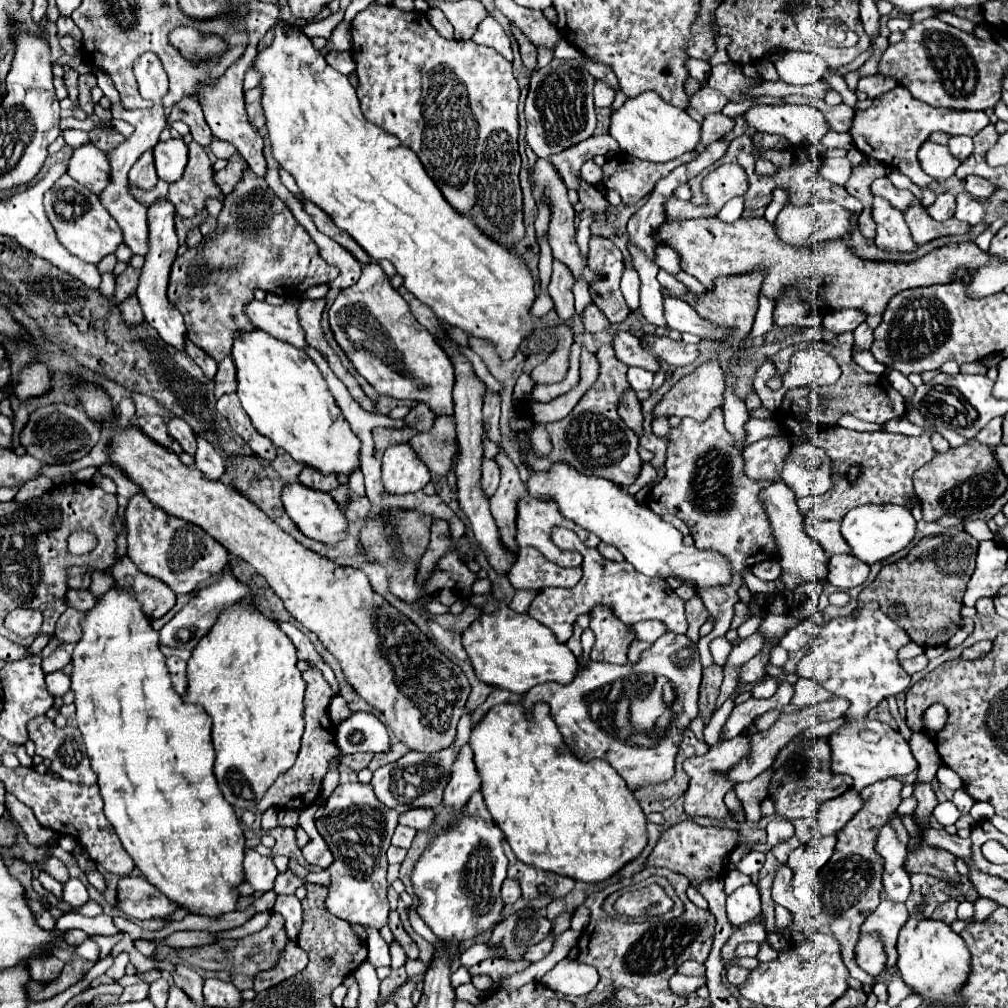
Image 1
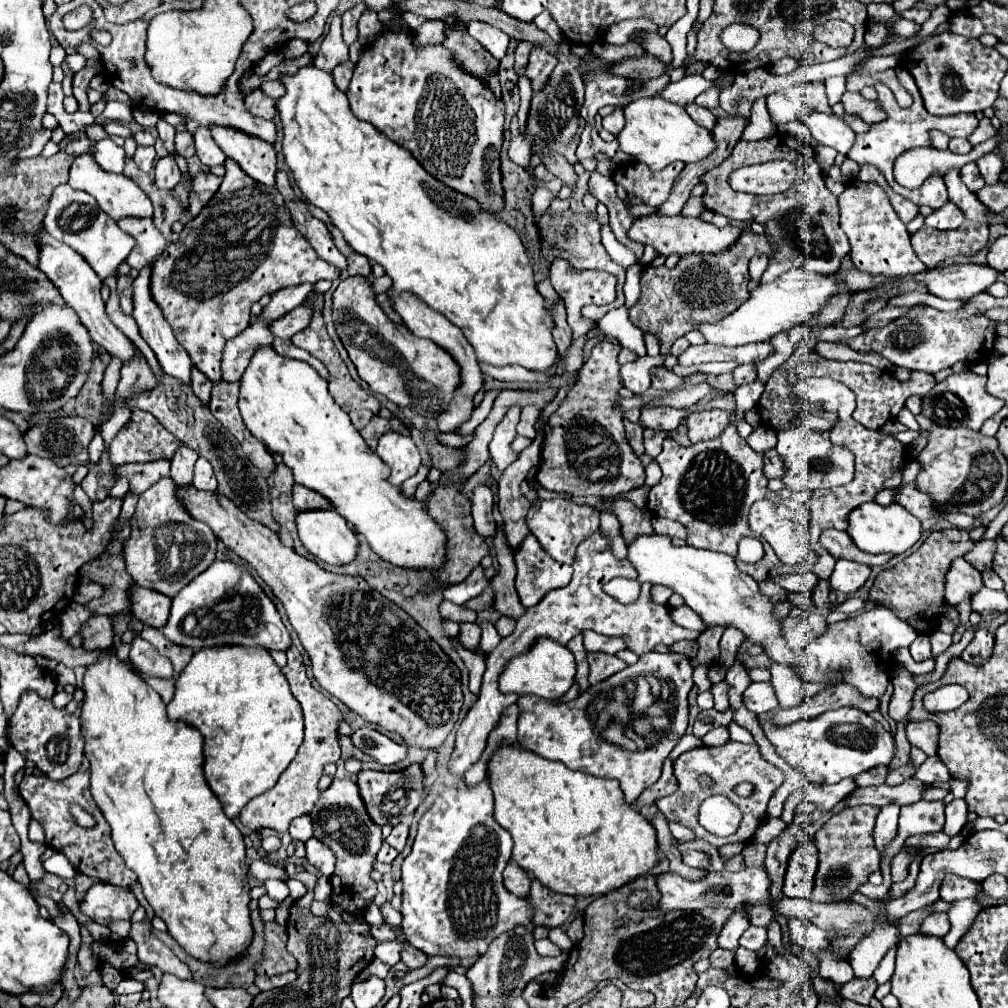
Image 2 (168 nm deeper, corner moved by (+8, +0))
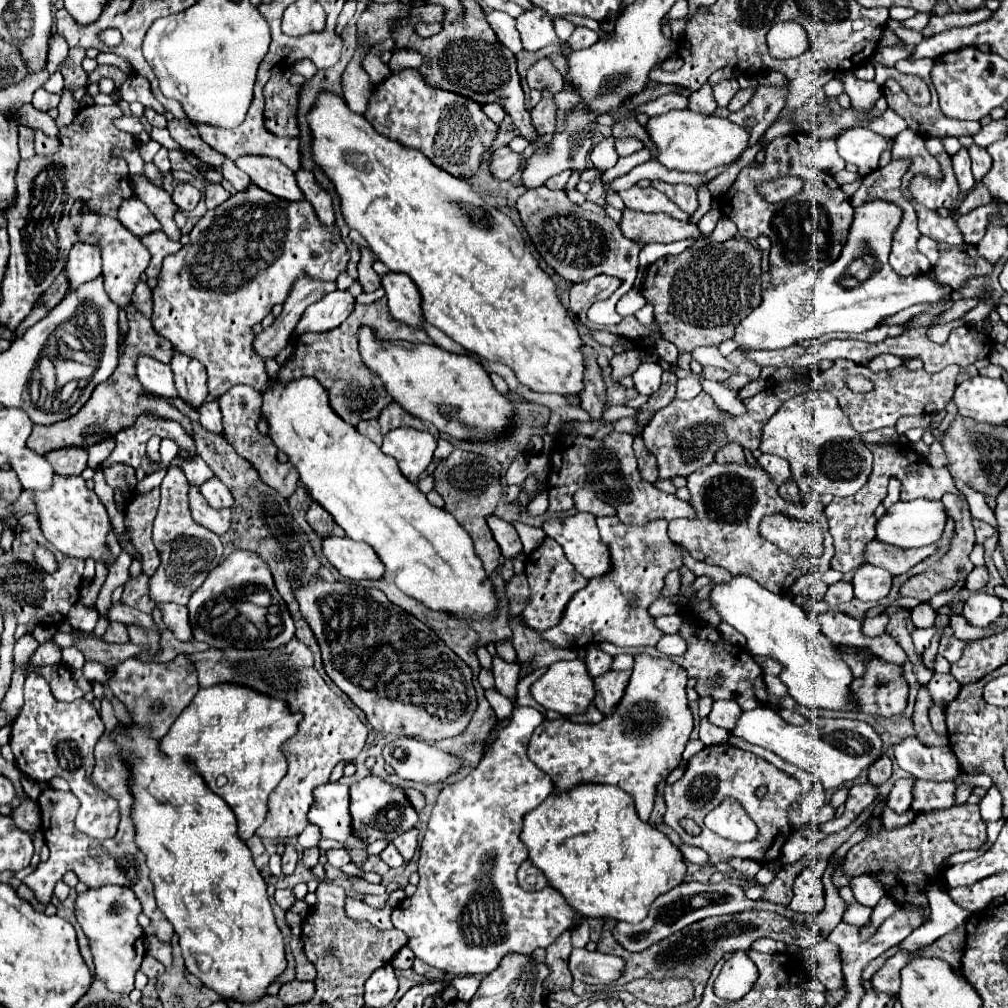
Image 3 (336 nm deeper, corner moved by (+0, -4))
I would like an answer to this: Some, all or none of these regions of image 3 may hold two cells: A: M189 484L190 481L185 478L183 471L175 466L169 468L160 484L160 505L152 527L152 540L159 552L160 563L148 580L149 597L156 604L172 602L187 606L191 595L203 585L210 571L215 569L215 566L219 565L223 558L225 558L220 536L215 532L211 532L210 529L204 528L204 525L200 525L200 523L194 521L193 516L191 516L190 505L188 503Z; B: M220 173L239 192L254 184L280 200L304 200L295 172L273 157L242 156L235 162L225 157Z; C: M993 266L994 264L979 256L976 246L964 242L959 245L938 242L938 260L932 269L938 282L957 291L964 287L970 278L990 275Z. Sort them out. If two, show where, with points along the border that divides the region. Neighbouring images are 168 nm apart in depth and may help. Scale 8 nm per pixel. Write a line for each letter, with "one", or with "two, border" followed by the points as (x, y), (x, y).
A: one
B: two, border (234, 162), (250, 178), (252, 183)
C: one

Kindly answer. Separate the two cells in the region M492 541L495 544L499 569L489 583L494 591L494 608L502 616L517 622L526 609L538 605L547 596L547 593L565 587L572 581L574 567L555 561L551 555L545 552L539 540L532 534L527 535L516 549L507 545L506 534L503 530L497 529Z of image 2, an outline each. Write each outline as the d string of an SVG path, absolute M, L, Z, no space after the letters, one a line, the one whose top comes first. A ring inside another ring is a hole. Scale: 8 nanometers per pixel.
M497 529L495 537L492 538L497 553L499 569L496 575L490 579L490 586L494 591L494 608L502 616L518 621L525 609L519 600L516 591L516 563L514 560L514 548L507 545L506 534L503 530Z
M532 534L527 535L523 542L518 544L514 550L514 560L516 563L515 587L525 610L538 605L550 591L565 587L572 581L574 567L555 561Z

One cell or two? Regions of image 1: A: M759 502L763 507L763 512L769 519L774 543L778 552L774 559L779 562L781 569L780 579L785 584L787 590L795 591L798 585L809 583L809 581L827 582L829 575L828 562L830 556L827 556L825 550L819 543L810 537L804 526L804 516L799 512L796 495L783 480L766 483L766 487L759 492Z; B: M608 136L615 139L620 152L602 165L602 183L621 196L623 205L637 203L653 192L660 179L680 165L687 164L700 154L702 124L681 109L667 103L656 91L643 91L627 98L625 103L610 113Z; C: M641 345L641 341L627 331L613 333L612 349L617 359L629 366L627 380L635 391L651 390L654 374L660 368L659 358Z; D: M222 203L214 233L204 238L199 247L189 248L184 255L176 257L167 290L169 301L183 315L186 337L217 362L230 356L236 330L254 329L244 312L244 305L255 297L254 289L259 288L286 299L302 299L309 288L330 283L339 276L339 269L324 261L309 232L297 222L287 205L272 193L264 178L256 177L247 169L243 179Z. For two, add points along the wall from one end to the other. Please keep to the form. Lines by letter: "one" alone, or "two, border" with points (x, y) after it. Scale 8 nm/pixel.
A: one
B: two, border (698, 149), (692, 149), (661, 163), (652, 163), (632, 156), (627, 152), (620, 152)
C: two, border (629, 366), (641, 366), (647, 368), (653, 374)
D: one

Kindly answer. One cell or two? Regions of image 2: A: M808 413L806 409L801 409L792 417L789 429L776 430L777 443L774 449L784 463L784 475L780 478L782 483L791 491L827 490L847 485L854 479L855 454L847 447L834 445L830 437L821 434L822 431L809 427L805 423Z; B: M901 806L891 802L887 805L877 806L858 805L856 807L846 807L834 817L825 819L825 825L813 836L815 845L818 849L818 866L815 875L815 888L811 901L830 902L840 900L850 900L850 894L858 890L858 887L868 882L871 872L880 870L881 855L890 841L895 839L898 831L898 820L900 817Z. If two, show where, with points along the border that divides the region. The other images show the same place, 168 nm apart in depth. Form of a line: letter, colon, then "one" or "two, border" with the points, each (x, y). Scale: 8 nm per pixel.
A: one
B: two, border (880, 808), (874, 822), (872, 835), (874, 844), (881, 854)

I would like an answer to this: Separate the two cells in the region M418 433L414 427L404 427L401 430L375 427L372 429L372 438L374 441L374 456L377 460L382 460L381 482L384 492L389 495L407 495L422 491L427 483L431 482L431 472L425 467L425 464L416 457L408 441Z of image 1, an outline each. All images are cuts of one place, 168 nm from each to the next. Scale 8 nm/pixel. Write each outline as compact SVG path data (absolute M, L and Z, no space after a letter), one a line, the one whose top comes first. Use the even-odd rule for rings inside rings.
M375 427L372 429L372 438L374 441L374 456L377 460L382 460L383 454L386 449L391 445L399 445L402 443L408 443L411 438L418 433L414 427L404 427L401 430L387 428L387 427Z
M408 443L386 449L380 469L384 492L389 495L416 493L431 482L431 472Z

